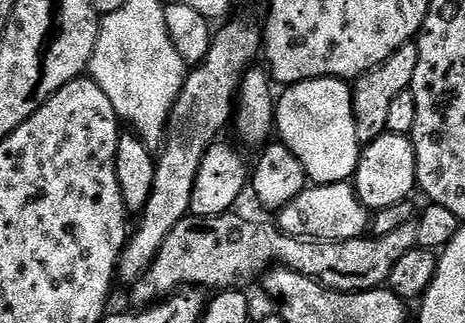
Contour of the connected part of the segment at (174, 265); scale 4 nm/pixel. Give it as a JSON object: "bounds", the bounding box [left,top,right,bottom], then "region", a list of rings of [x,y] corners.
{"bounds":[130,214,419,306],"region":[[[188,214],[165,238],[155,261],[130,289],[132,305],[150,306],[185,288],[239,290],[254,285],[263,273],[278,266],[320,281],[336,292],[364,292],[390,281],[393,266],[419,247],[418,219],[405,222],[393,234],[358,240],[313,240],[285,234],[274,223],[263,225],[243,216],[193,216]]]}

